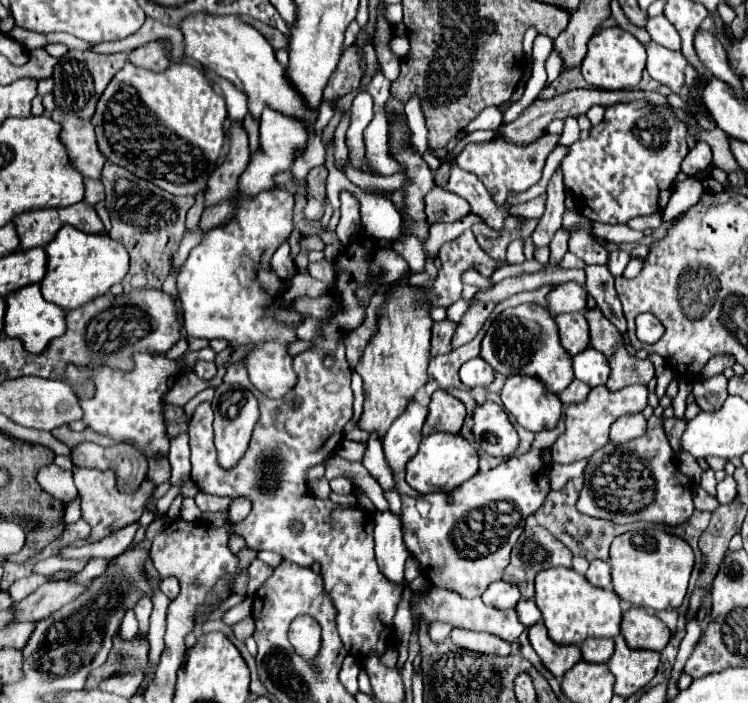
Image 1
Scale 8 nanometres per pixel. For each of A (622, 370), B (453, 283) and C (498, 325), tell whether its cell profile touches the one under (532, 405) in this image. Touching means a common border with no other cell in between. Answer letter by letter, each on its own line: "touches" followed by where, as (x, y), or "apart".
A: apart
B: apart
C: touches (537, 379)

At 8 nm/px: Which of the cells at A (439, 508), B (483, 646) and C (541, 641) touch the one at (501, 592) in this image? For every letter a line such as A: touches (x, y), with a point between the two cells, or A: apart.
A: touches (489, 584)
B: apart
C: apart

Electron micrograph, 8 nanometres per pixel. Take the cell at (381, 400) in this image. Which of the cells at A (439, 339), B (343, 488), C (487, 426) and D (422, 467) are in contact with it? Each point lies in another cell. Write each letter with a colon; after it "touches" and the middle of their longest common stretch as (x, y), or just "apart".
A: touches (430, 338)
B: apart
C: apart
D: apart

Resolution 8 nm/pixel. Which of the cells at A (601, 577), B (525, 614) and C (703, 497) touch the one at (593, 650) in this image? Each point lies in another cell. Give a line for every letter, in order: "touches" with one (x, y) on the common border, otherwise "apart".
A: apart
B: apart
C: apart

